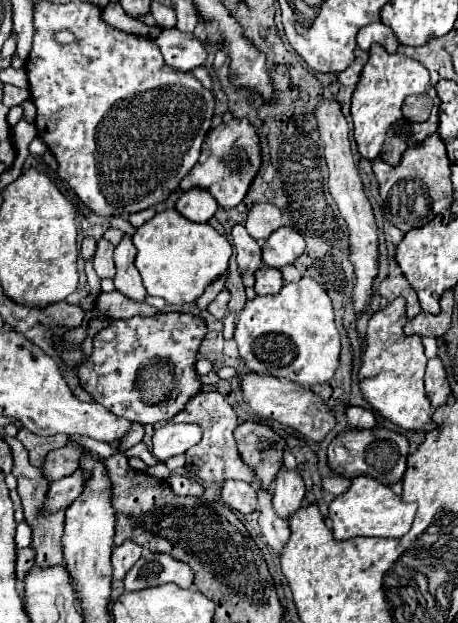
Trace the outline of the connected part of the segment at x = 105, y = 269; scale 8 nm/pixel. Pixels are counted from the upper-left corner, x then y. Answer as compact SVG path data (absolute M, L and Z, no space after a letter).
M101 238L97 242L97 252L95 252L95 258L93 258L93 266L95 266L95 270L101 278L111 278L113 280L113 276L115 276L113 250L115 250L115 246L111 242L107 242L105 238Z

